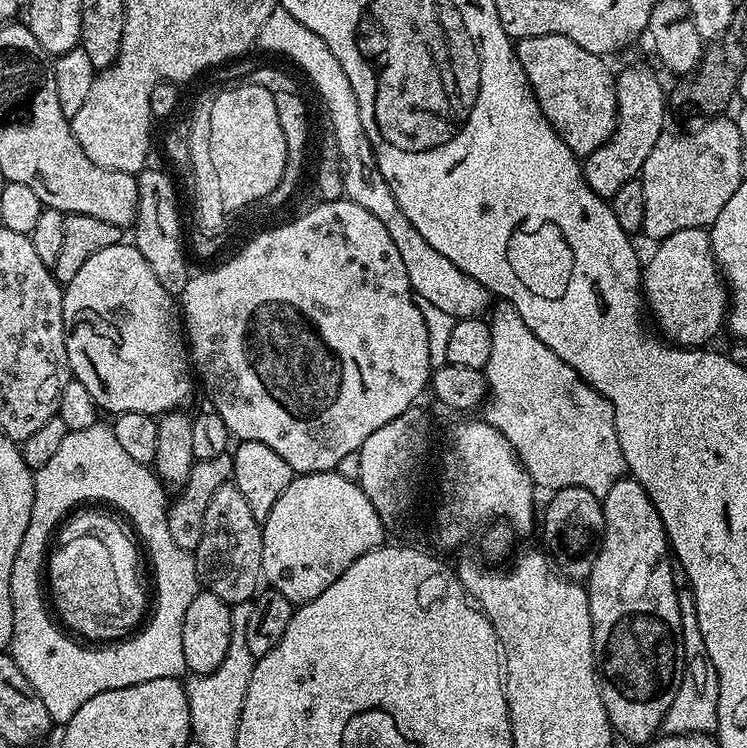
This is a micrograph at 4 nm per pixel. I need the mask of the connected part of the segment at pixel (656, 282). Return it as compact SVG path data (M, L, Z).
M708 228L678 230L655 245L652 257L642 268L642 300L656 319L655 327L665 341L682 348L704 348L725 327L730 293L712 253L712 237Z

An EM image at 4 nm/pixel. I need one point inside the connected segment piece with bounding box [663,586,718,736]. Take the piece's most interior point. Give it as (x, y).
(695, 708)

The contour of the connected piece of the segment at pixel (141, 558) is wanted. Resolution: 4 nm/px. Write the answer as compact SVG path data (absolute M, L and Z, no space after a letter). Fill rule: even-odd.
M98 422L86 430L68 431L50 462L34 472L32 481L34 506L30 510L30 526L26 526L26 534L22 534L22 546L18 546L14 570L10 570L14 606L10 655L18 670L26 674L26 682L38 690L38 698L46 705L46 714L63 726L94 694L150 682L154 678L183 677L186 658L182 654L182 618L186 618L186 610L202 585L196 572L195 555L182 550L182 546L170 538L170 500L155 471L149 465L134 462L134 458L122 450L118 438L114 438L111 427ZM72 500L80 502L64 510ZM96 560L104 560L108 568L96 568ZM156 575L160 576L160 592L152 602L156 604L148 605L150 596L146 589L153 588ZM40 598L44 598L46 604L40 604ZM56 630L68 630L90 652L68 644Z

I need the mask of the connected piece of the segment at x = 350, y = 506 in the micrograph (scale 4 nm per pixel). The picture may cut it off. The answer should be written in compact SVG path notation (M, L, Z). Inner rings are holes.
M339 471L305 472L297 475L282 490L282 498L274 502L274 510L262 522L262 576L267 587L286 594L286 598L294 606L299 606L318 598L326 586L330 586L349 566L362 554L381 547L385 543L386 526L381 522L378 510L366 498L359 483L355 479L347 480L339 476Z

